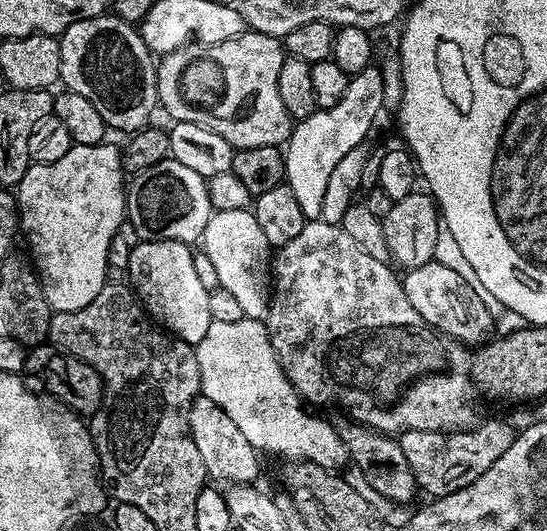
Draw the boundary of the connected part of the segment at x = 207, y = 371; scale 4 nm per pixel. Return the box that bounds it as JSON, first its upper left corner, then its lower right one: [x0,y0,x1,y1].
[194,317,347,472]

